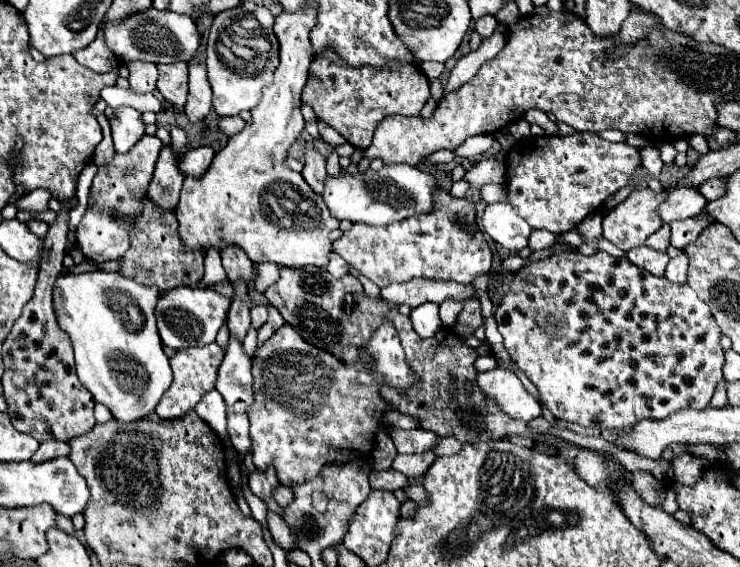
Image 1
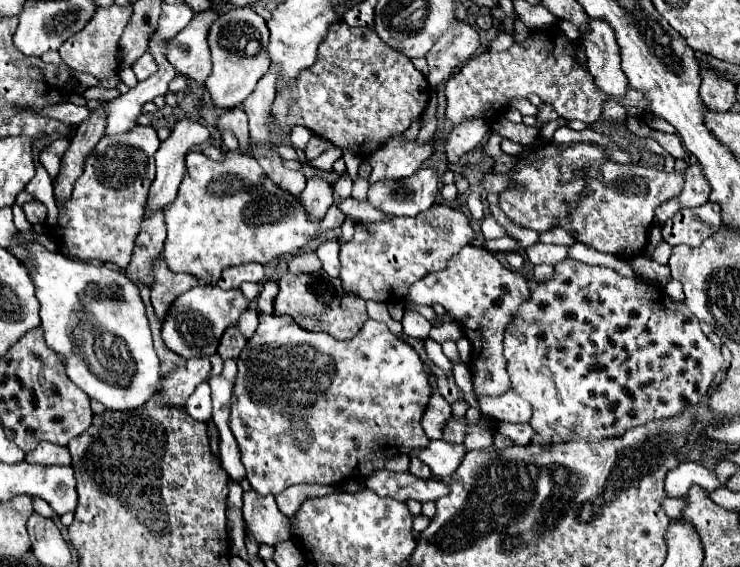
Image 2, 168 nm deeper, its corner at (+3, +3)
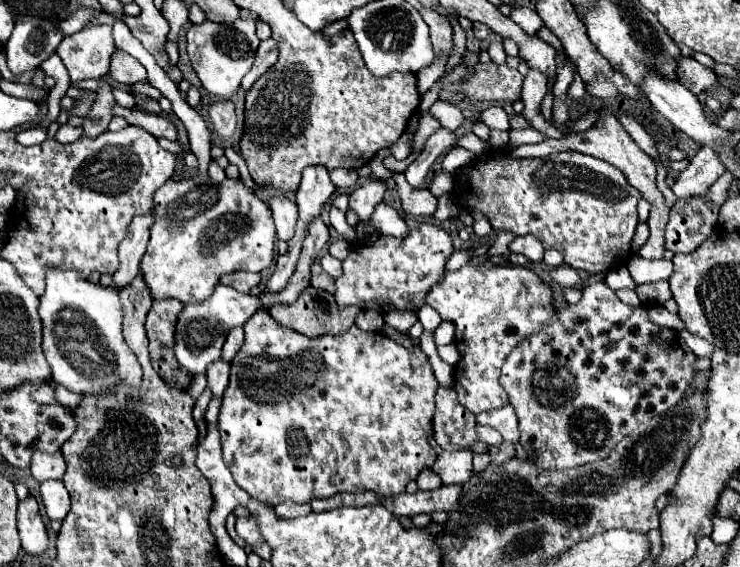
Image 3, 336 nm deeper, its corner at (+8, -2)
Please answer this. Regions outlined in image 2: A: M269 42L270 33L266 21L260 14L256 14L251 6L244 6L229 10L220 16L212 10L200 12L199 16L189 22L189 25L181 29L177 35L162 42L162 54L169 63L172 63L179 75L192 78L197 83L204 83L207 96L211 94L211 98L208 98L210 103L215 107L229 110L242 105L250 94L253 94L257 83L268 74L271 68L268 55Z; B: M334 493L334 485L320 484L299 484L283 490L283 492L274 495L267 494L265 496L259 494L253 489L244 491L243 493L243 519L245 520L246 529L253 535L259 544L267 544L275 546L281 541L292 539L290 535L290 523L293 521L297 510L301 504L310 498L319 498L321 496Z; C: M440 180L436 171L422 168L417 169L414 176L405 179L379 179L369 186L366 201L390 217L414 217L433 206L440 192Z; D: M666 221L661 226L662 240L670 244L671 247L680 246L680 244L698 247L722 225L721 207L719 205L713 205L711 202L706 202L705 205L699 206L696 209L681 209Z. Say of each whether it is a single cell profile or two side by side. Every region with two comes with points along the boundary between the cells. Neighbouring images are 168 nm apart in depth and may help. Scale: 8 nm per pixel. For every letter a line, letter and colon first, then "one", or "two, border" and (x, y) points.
A: two, border (218, 17), (212, 22), (206, 37), (209, 48), (210, 68), (204, 82)
B: two, border (275, 495), (274, 498), (278, 509), (292, 520)
C: one
D: one

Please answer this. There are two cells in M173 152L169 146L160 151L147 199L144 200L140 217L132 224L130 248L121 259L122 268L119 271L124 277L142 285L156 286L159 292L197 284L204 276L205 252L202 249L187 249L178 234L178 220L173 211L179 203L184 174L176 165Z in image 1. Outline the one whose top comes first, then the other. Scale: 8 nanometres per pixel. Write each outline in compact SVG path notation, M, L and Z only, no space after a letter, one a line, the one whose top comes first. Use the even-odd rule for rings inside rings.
M169 146L161 149L147 192L147 199L164 212L176 209L184 182L184 174L176 165L173 152Z
M145 199L140 217L132 224L130 248L121 259L120 274L142 285L156 286L159 292L201 282L205 252L202 249L189 250L184 247L177 227L175 213L164 212L155 207L152 201Z

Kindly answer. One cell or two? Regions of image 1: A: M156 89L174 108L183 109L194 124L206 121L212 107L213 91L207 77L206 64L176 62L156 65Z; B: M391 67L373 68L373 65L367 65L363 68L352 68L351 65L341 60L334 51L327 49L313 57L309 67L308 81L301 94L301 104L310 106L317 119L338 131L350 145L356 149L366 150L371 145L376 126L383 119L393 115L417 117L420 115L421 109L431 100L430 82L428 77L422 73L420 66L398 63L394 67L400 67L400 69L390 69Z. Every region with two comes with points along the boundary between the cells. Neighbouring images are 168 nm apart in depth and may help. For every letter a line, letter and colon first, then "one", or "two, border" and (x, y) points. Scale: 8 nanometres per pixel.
A: two, border (190, 64), (188, 66), (188, 92), (183, 108)
B: one

